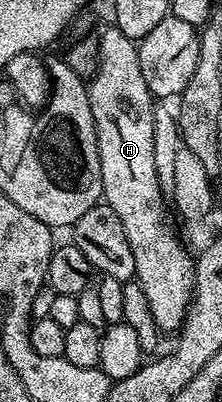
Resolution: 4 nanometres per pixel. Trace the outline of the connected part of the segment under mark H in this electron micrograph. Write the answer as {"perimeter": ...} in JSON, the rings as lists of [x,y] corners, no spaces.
{"perimeter":[[[115,26],[102,27],[99,35],[99,58],[97,73],[88,81],[91,114],[97,131],[97,149],[101,163],[101,195],[115,214],[119,214],[119,222],[123,222],[123,234],[127,234],[127,243],[131,246],[131,254],[135,254],[135,280],[143,286],[143,294],[147,294],[147,302],[151,306],[151,314],[155,314],[155,322],[162,333],[176,333],[185,323],[185,315],[189,313],[189,304],[193,301],[193,283],[195,282],[195,260],[183,245],[177,241],[169,224],[165,221],[167,202],[159,190],[159,178],[155,178],[155,138],[153,137],[153,113],[155,98],[149,92],[147,82],[143,82],[143,70],[139,70],[139,54],[137,44],[127,38]]]}

